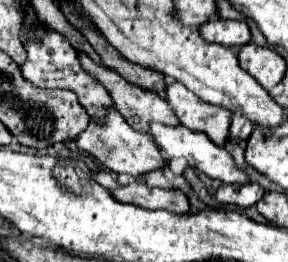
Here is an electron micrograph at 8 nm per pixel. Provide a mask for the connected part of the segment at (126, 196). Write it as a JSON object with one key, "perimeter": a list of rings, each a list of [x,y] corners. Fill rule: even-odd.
{"perimeter":[[[128,184],[112,192],[120,202],[134,204],[146,210],[168,210],[172,214],[190,214],[192,206],[184,192],[172,188],[148,188],[146,184]]]}

